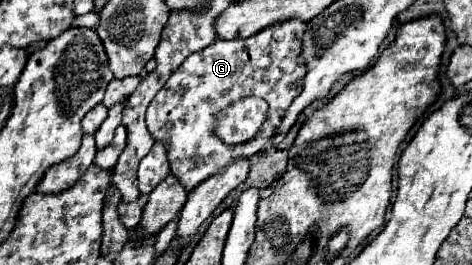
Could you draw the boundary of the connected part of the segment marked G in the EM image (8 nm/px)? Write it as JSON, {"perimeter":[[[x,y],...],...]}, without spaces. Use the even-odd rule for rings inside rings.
{"perimeter":[[[287,19],[261,29],[249,39],[215,39],[203,51],[189,55],[155,95],[147,109],[147,127],[155,139],[163,139],[167,143],[171,173],[179,179],[187,193],[233,161],[251,159],[263,151],[265,143],[281,125],[287,107],[303,89],[303,77],[307,73],[307,65],[301,59],[305,29],[305,21]],[[247,95],[265,97],[269,103],[267,117],[253,139],[239,145],[223,145],[223,141],[219,141],[219,137],[211,131],[215,115],[221,107],[227,107],[227,103],[235,103],[235,99],[243,99]]]}

